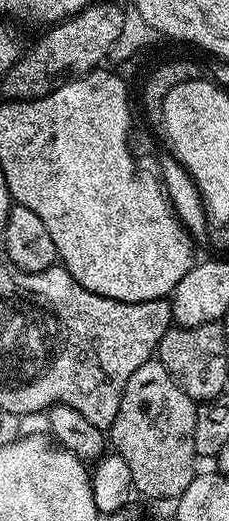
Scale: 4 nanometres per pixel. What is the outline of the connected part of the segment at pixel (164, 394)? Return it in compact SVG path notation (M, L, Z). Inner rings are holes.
M156 360L143 364L127 380L119 412L107 434L115 453L127 460L133 489L138 495L176 500L191 484L195 476L193 461L198 457L193 443L197 408L198 403L175 384L171 372Z

